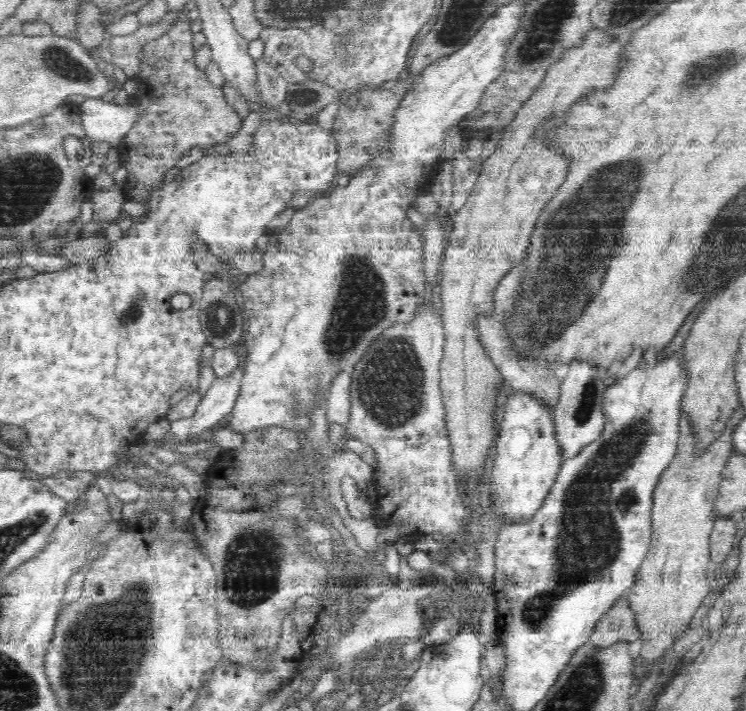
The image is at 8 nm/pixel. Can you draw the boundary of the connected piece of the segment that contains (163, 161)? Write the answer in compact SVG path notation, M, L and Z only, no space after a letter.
M184 10L173 16L160 38L145 44L139 53L139 71L132 77L136 86L129 99L132 106L138 109L138 114L135 115L134 125L121 141L120 149L124 160L120 165L126 168L127 178L121 191L126 200L148 208L152 192L162 190L162 186L166 184L164 176L176 162L187 156L192 148L228 143L240 129L243 120L227 104L224 94L208 83L205 69L196 64L192 21Z

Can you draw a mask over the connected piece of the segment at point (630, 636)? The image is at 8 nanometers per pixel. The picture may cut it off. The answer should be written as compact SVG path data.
M624 598L601 618L601 622L598 622L588 646L600 652L600 650L612 648L614 644L628 644L629 646L639 638L634 615Z

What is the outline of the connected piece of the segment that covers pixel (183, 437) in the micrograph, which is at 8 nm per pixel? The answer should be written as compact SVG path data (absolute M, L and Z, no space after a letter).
M236 365L230 374L217 376L204 393L194 416L172 422L170 431L163 441L166 444L188 443L194 435L207 434L210 428L223 424L225 416L234 406L244 374L244 368Z

